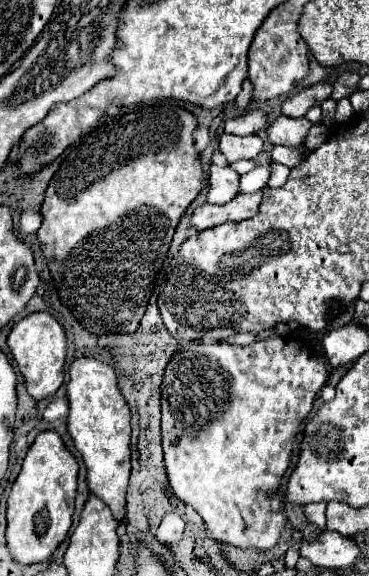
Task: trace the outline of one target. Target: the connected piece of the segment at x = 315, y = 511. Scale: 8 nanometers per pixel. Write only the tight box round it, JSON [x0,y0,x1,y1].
[305,502,325,530]

